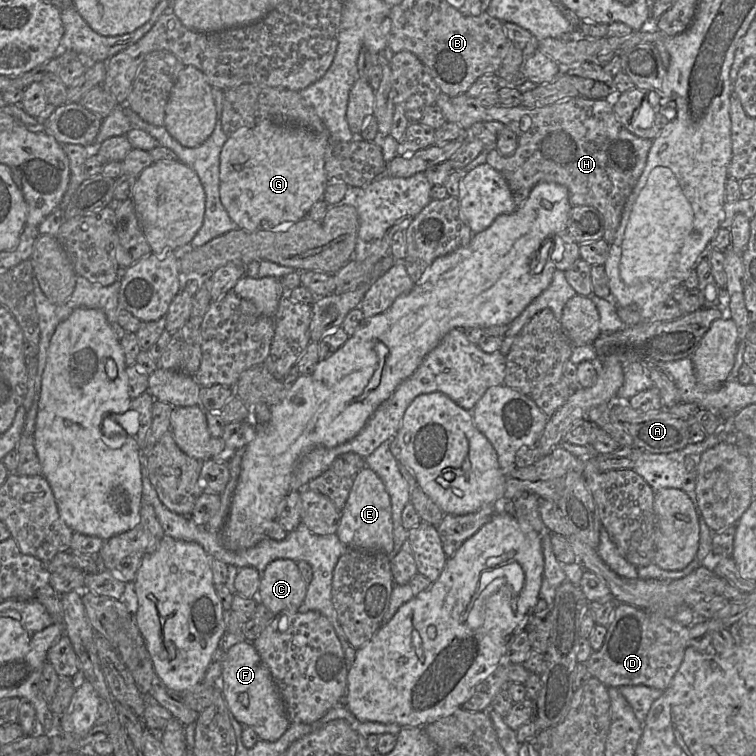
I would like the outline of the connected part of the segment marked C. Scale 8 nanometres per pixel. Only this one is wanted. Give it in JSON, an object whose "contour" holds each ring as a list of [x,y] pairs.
{"contour":[[[276,559],[261,574],[257,603],[262,603],[274,615],[298,611],[307,592],[295,561]]]}

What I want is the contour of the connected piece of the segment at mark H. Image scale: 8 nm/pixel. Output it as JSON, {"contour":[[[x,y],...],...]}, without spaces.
{"contour":[[[440,94],[435,105],[441,109],[446,122],[468,130],[477,122],[498,121],[510,128],[517,136],[518,147],[510,156],[501,155],[494,147],[488,147],[486,162],[507,181],[517,208],[525,203],[531,190],[539,183],[550,182],[567,188],[572,206],[592,206],[604,219],[603,239],[611,246],[619,227],[625,203],[643,172],[652,140],[630,132],[616,117],[612,101],[605,99],[572,98],[541,108],[528,109],[521,105],[503,107],[481,106],[476,98],[466,94],[449,97]]]}

